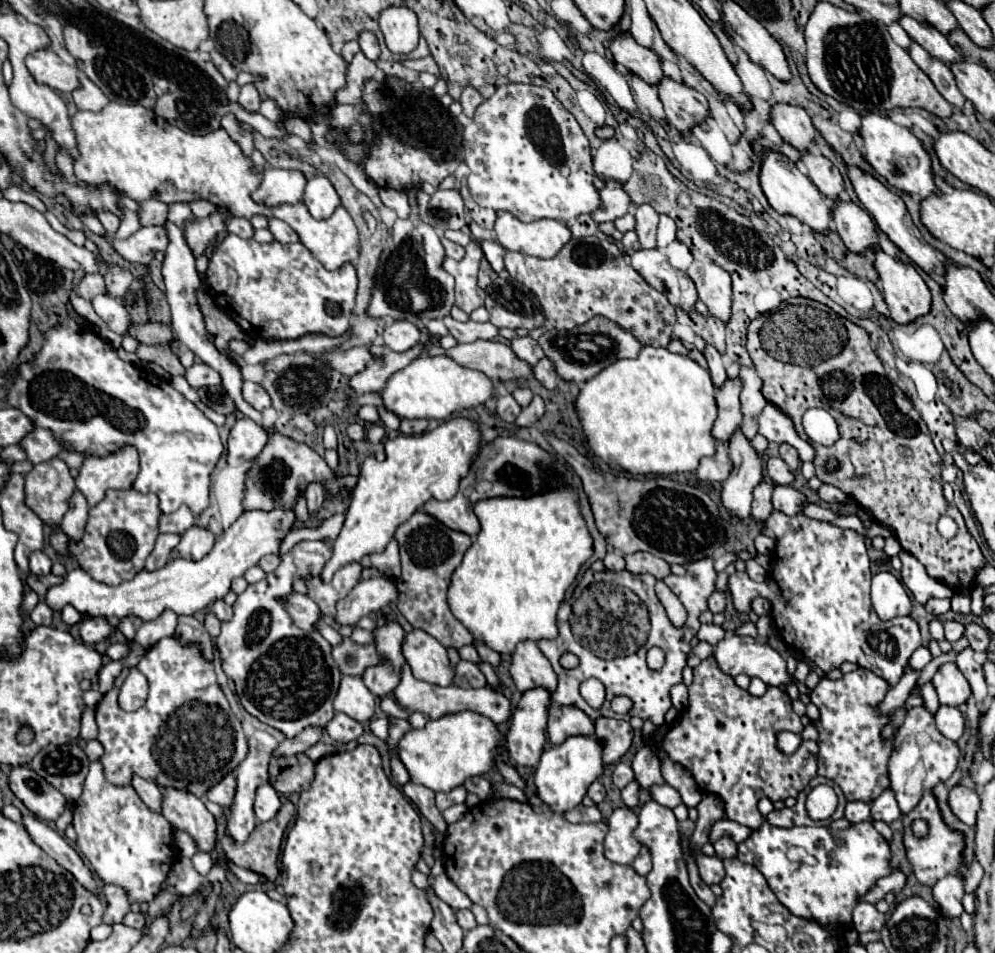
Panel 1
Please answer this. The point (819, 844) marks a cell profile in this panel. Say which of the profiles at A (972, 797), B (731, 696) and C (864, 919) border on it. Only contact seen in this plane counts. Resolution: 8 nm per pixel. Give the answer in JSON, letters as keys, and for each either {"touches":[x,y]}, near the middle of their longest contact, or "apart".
{"A":"apart","B":{"touches":[761,823]},"C":{"touches":[851,914]}}

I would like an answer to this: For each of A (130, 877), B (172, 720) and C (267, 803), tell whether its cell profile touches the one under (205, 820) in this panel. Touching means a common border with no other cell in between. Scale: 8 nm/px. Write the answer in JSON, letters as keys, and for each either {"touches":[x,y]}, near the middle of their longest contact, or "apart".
{"A":{"touches":[168,821]},"B":{"touches":[184,790]},"C":"apart"}

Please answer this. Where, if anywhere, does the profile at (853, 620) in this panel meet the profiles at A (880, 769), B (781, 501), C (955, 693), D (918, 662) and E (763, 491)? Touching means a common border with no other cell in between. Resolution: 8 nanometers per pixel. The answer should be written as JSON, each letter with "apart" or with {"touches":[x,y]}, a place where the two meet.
{"A":{"touches":[876,674]},"B":{"touches":[785,513]},"C":"apart","D":{"touches":[912,654]},"E":{"touches":[768,517]}}

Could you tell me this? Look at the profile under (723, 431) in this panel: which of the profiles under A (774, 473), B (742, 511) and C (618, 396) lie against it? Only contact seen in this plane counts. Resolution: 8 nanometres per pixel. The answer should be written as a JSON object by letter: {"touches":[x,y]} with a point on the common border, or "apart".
{"A":"apart","B":{"touches":[732,434]},"C":{"touches":[716,416]}}

